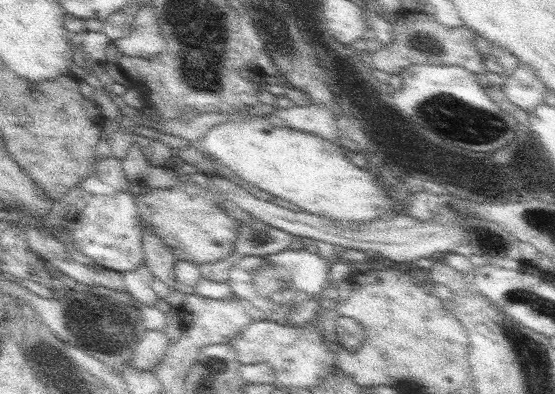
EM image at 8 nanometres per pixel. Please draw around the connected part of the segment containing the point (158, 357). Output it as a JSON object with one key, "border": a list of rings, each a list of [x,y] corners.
{"border":[[[145,331],[143,339],[137,343],[131,361],[123,365],[131,365],[141,371],[153,371],[165,357],[169,347],[169,337],[165,331]]]}

